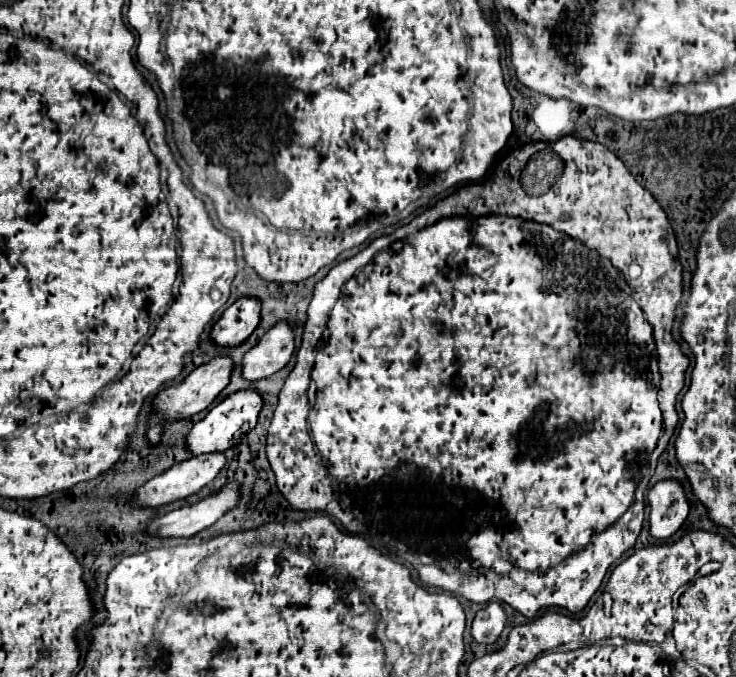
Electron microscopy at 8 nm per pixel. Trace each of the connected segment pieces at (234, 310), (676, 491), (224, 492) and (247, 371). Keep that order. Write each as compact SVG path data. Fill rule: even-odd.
M252 296L238 298L228 306L212 328L212 340L220 346L242 344L260 324L260 300Z
M678 480L656 482L648 494L650 502L650 534L654 538L670 538L686 520L690 504L684 486Z
M228 482L226 486L222 486L220 492L210 494L196 504L186 504L178 510L172 510L172 512L156 518L148 526L148 532L154 536L160 536L160 538L170 538L170 536L190 538L190 536L210 528L228 510L236 508L242 498L240 488L242 488L240 482Z
M288 320L276 322L244 356L242 376L258 380L284 368L294 352L294 330Z

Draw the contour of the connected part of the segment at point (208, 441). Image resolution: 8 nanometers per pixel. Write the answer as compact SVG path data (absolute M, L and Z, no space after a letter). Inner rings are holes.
M246 388L246 390L238 390L234 394L230 394L228 398L224 398L222 402L218 402L204 420L196 422L194 428L188 434L186 446L190 450L190 454L202 454L202 452L212 452L212 450L228 450L232 446L236 446L254 426L258 420L258 414L264 406L264 400L260 396L260 392L256 388Z

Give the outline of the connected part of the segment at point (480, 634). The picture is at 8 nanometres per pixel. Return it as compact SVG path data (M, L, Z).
M490 602L486 604L486 608L476 612L476 618L472 622L472 636L476 642L494 644L504 626L506 626L504 608L500 606L500 602Z

